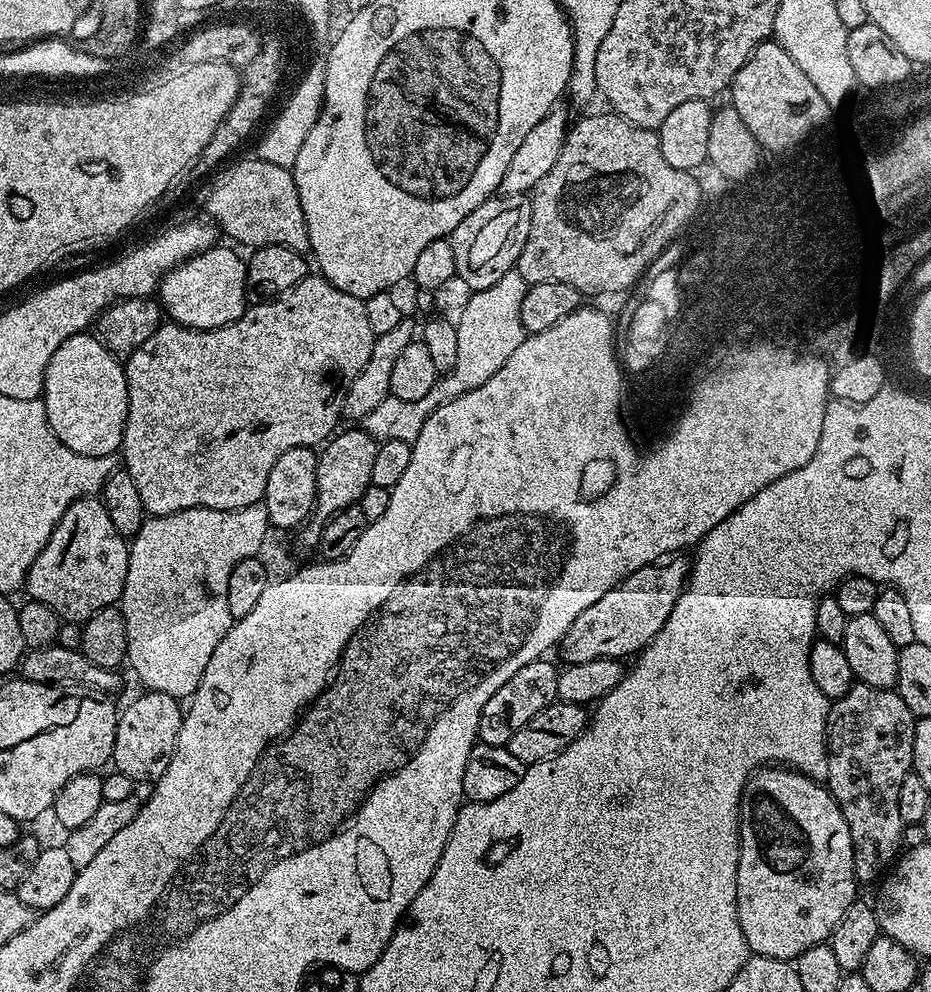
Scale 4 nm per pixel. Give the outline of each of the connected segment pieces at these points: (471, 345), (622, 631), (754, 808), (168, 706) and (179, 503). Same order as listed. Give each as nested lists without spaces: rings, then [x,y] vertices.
[[[513,270],[502,274],[494,286],[486,286],[486,290],[473,292],[466,310],[463,311],[462,320],[454,324],[458,330],[458,362],[454,362],[454,370],[443,373],[430,390],[430,394],[418,398],[418,402],[401,402],[395,396],[389,396],[370,414],[366,414],[362,421],[364,431],[369,432],[378,442],[385,440],[397,440],[412,444],[422,434],[422,426],[426,426],[426,418],[438,410],[446,402],[482,386],[518,350],[518,346],[524,341],[525,331],[522,326],[520,311],[522,310],[522,298],[526,294],[528,284]]]
[[[680,554],[671,558],[656,561],[655,564],[642,566],[642,570],[634,570],[634,574],[624,577],[594,606],[586,606],[574,622],[570,622],[570,630],[560,640],[558,653],[565,665],[592,662],[595,659],[623,661],[623,656],[635,657],[653,640],[670,618],[670,610],[674,610],[674,602],[678,602],[684,593],[684,585],[690,571],[689,561]]]
[[[765,766],[756,769],[746,782],[744,793],[740,799],[740,853],[738,854],[738,870],[736,871],[738,922],[742,926],[742,934],[748,943],[749,953],[792,962],[797,956],[810,950],[810,946],[818,946],[831,941],[834,926],[838,926],[842,914],[846,914],[846,910],[850,910],[850,906],[857,903],[856,887],[858,887],[858,881],[854,870],[854,842],[850,838],[850,826],[846,826],[846,818],[827,787],[821,781],[811,780],[804,773],[787,766]]]
[[[149,690],[141,692],[141,696],[134,697],[125,708],[119,709],[110,764],[115,771],[128,775],[135,782],[155,782],[174,758],[185,709],[181,701],[170,694]]]
[[[310,274],[302,282],[298,282],[294,286],[290,286],[290,290],[286,290],[282,294],[271,298],[261,299],[260,304],[245,307],[244,312],[234,322],[223,324],[221,328],[184,328],[175,322],[161,323],[158,330],[154,330],[154,334],[150,334],[150,338],[146,338],[146,342],[142,342],[142,346],[138,346],[138,350],[131,352],[123,361],[124,377],[126,378],[126,390],[128,391],[128,413],[124,419],[124,442],[122,445],[122,457],[124,456],[123,471],[130,474],[130,478],[134,478],[135,484],[138,485],[138,494],[142,498],[142,506],[145,513],[149,517],[153,516],[169,516],[175,512],[182,510],[190,510],[191,508],[209,508],[210,510],[242,510],[251,504],[259,504],[264,499],[264,491],[266,490],[266,478],[270,478],[270,466],[274,466],[274,462],[278,462],[281,454],[286,454],[286,450],[294,450],[295,448],[311,448],[320,446],[325,443],[337,431],[336,423],[342,420],[344,411],[344,391],[350,386],[350,382],[354,382],[354,378],[358,378],[358,374],[362,374],[362,366],[366,366],[366,361],[370,359],[370,350],[376,341],[375,334],[370,330],[370,322],[366,319],[366,306],[363,300],[354,298],[350,294],[346,294],[342,290],[338,290],[338,286],[334,286],[329,280],[325,280],[319,274]]]

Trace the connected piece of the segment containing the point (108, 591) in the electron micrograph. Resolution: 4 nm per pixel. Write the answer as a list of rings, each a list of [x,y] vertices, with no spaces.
[[[83,496],[58,518],[42,554],[34,558],[26,581],[27,595],[50,606],[68,622],[89,620],[98,610],[113,607],[126,585],[129,541],[110,522],[103,499]]]

